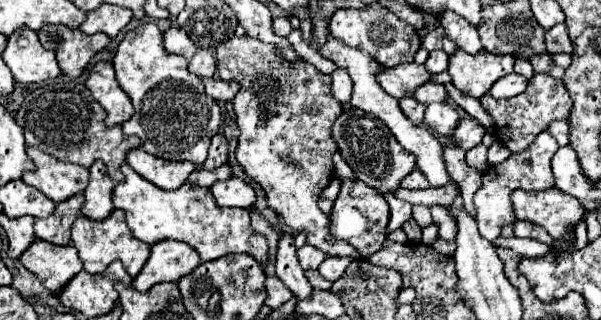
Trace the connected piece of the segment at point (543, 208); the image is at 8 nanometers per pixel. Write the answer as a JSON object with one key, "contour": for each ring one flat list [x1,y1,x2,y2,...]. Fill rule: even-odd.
{"contour":[[555,187,537,193,519,189,511,195,511,201,517,219,539,223,553,239,559,241,571,241,573,235,569,235,569,231,585,219,585,207,581,201]]}

